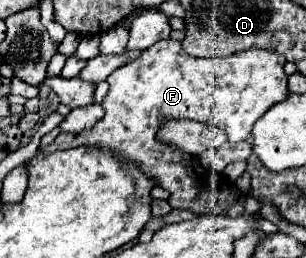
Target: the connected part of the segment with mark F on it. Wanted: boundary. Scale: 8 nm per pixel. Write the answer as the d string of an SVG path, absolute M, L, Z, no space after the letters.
M161 40L141 52L139 58L133 62L117 68L115 72L109 74L107 84L109 84L109 94L103 100L103 110L105 116L97 126L91 130L85 130L81 134L59 134L55 138L53 146L41 148L43 152L55 152L55 150L65 150L65 148L77 148L77 146L95 146L95 148L107 148L113 152L113 156L121 162L133 162L145 176L151 180L157 180L157 184L165 190L169 190L169 204L171 208L185 208L195 214L225 214L227 206L233 202L229 194L229 184L227 180L221 180L219 176L201 176L203 168L195 166L195 158L173 148L165 146L155 140L155 134L159 126L163 124L165 118L189 118L197 122L205 122L211 126L217 126L225 130L231 142L241 142L247 140L251 134L253 124L257 118L261 118L273 104L281 102L283 98L289 96L287 90L287 74L283 72L285 58L281 54L261 50L261 48L251 48L245 52L237 52L225 58L193 58L185 54L181 48L181 42L177 40Z

